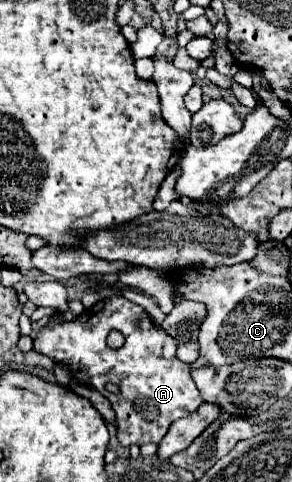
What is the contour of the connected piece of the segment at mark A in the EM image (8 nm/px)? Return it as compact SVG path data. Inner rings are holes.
M122 296L100 300L72 322L42 328L34 340L34 350L50 356L54 362L68 364L74 378L96 388L112 402L118 440L126 448L132 444L158 444L174 420L192 414L204 402L186 364L176 356L174 338L158 330L142 306L132 304ZM110 330L118 330L126 336L122 348L110 348L106 344ZM106 384L118 386L116 392L108 390Z

